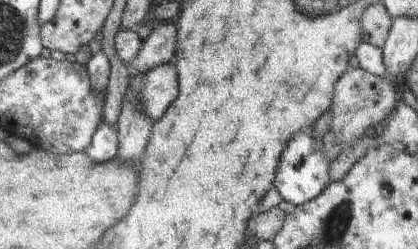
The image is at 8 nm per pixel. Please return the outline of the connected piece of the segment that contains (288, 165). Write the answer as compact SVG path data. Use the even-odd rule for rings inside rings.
M314 126L306 131L300 131L294 139L291 139L284 149L280 157L280 163L276 170L274 177L274 185L280 192L282 199L292 203L292 205L300 205L314 199L320 195L329 182L330 161L326 161L326 154L324 150L324 143L322 139L318 141L314 133Z

